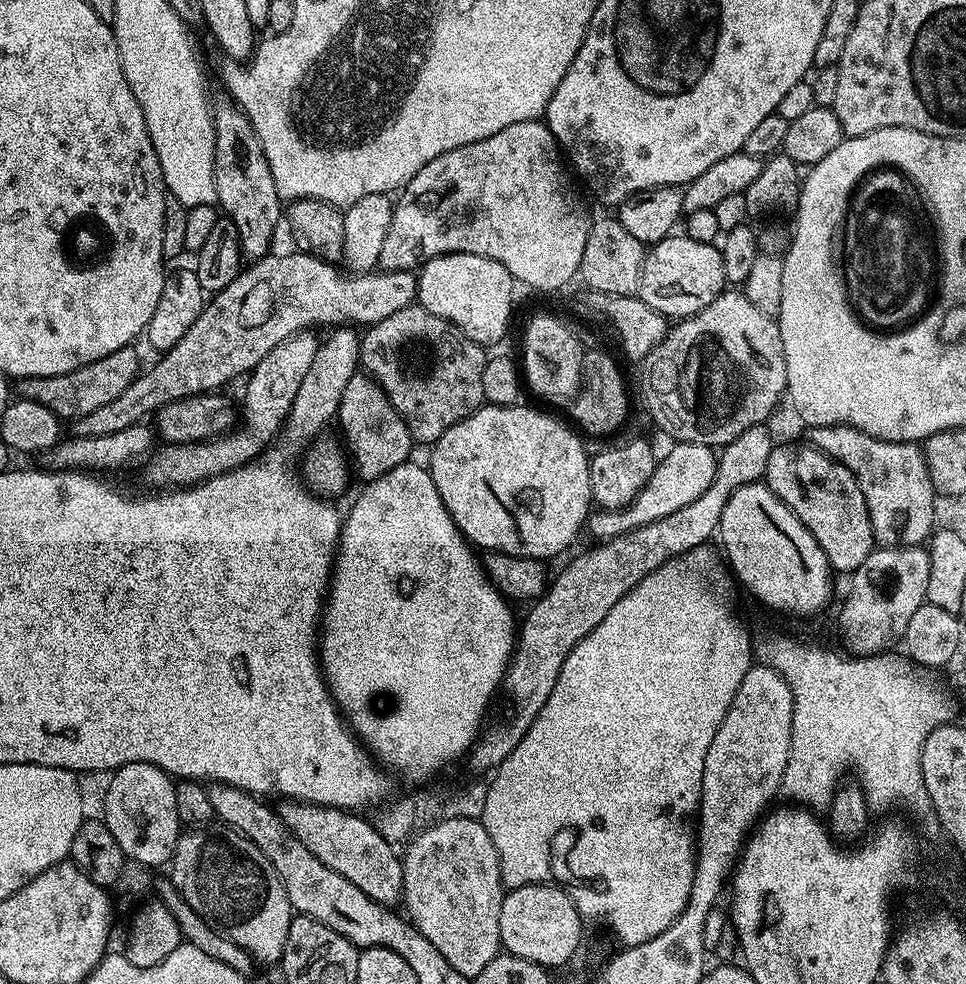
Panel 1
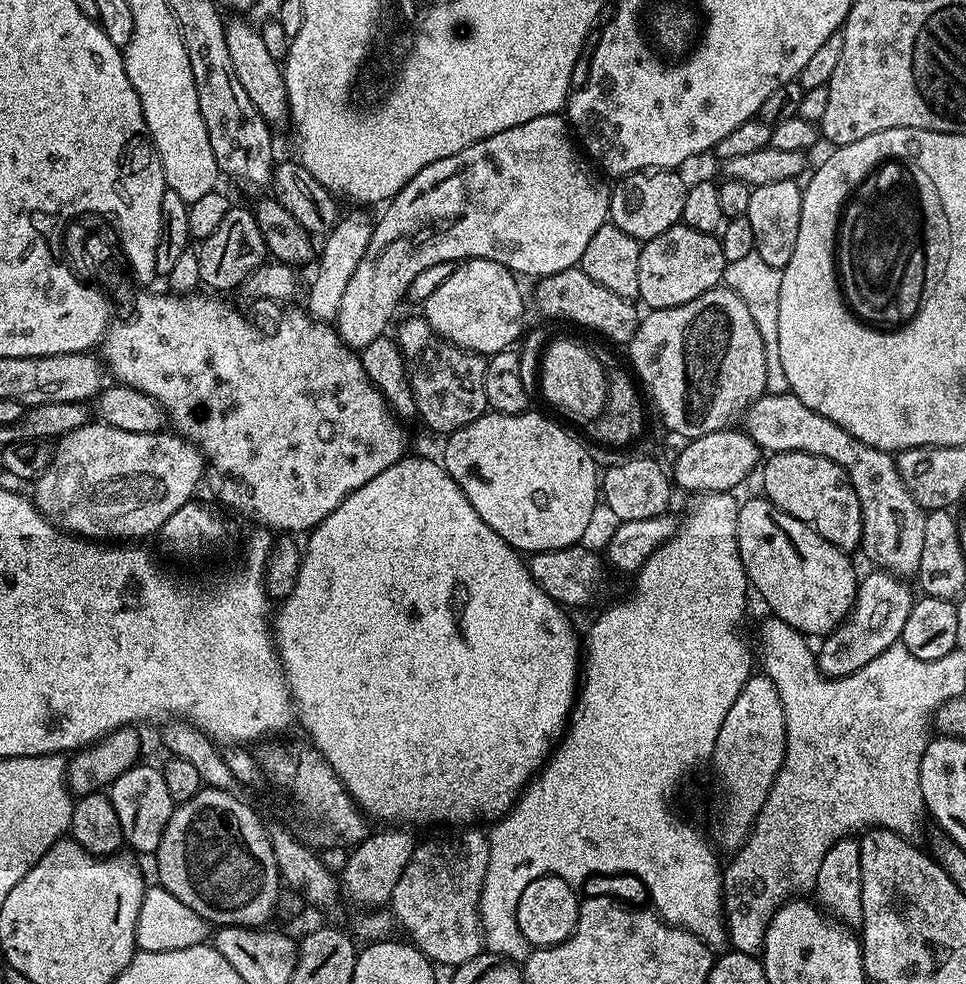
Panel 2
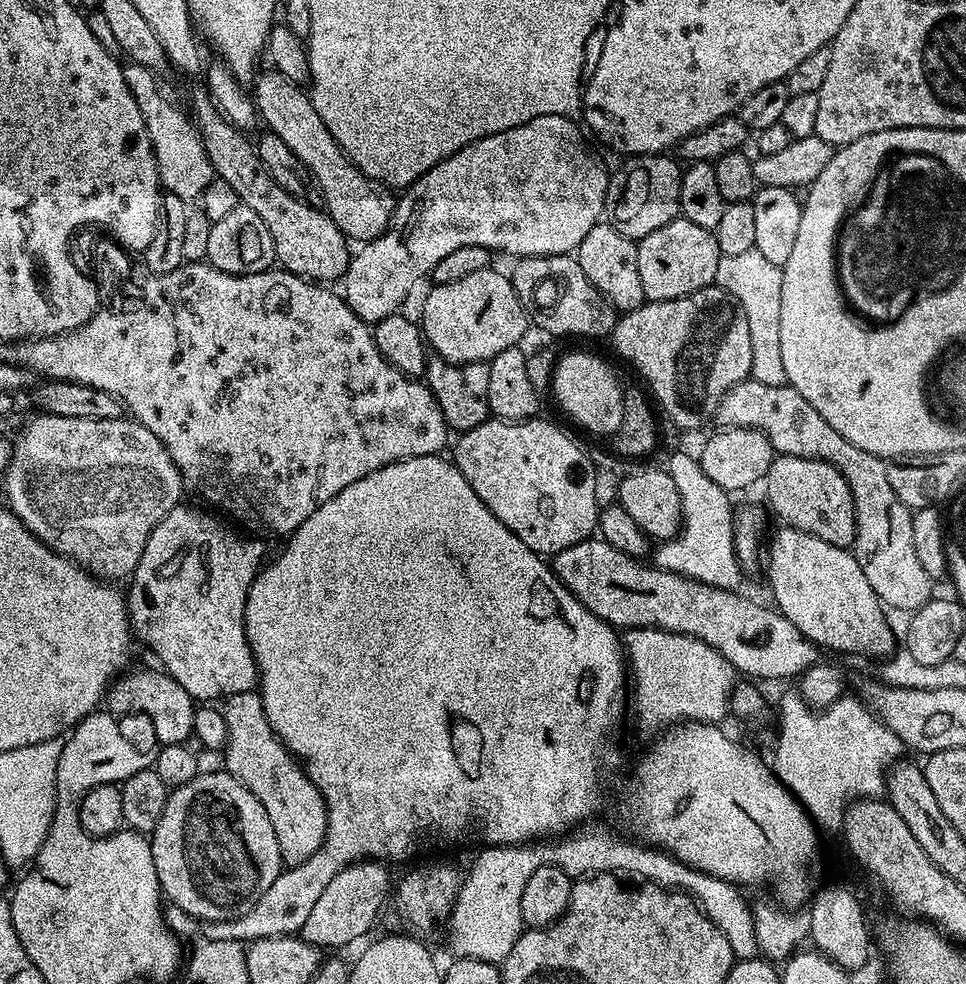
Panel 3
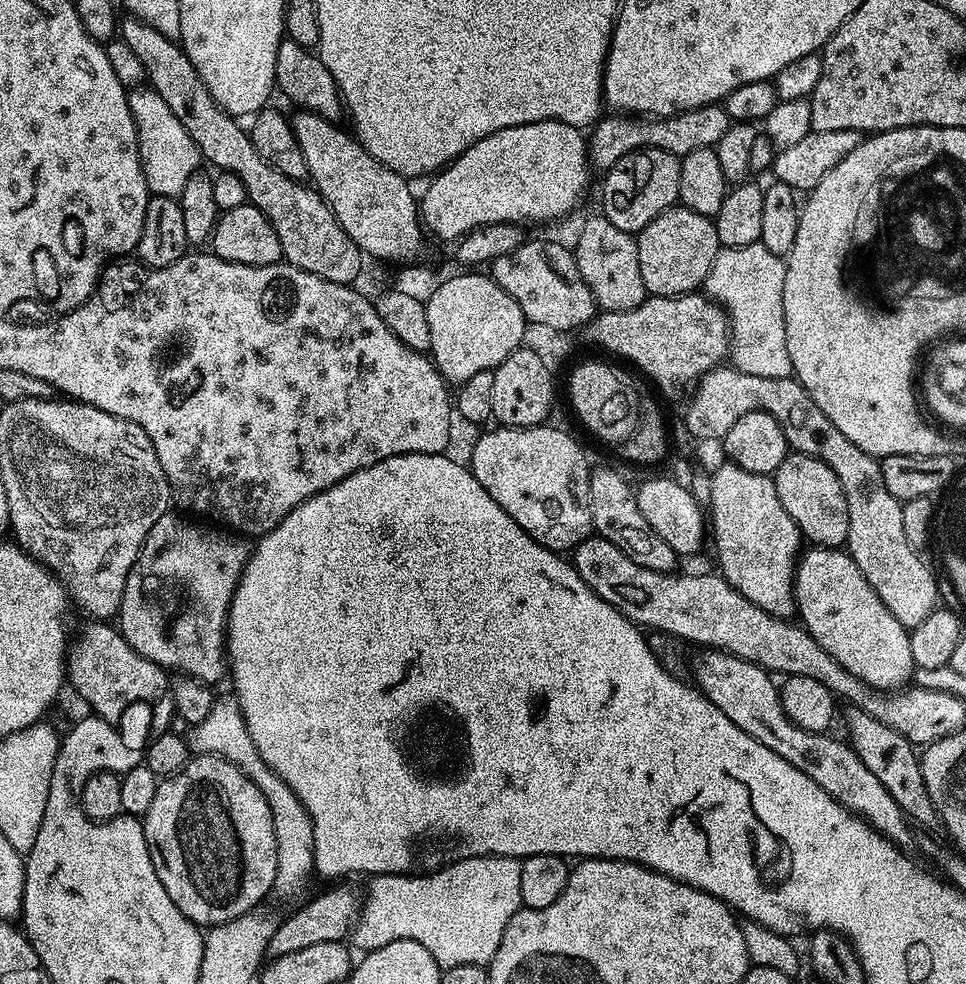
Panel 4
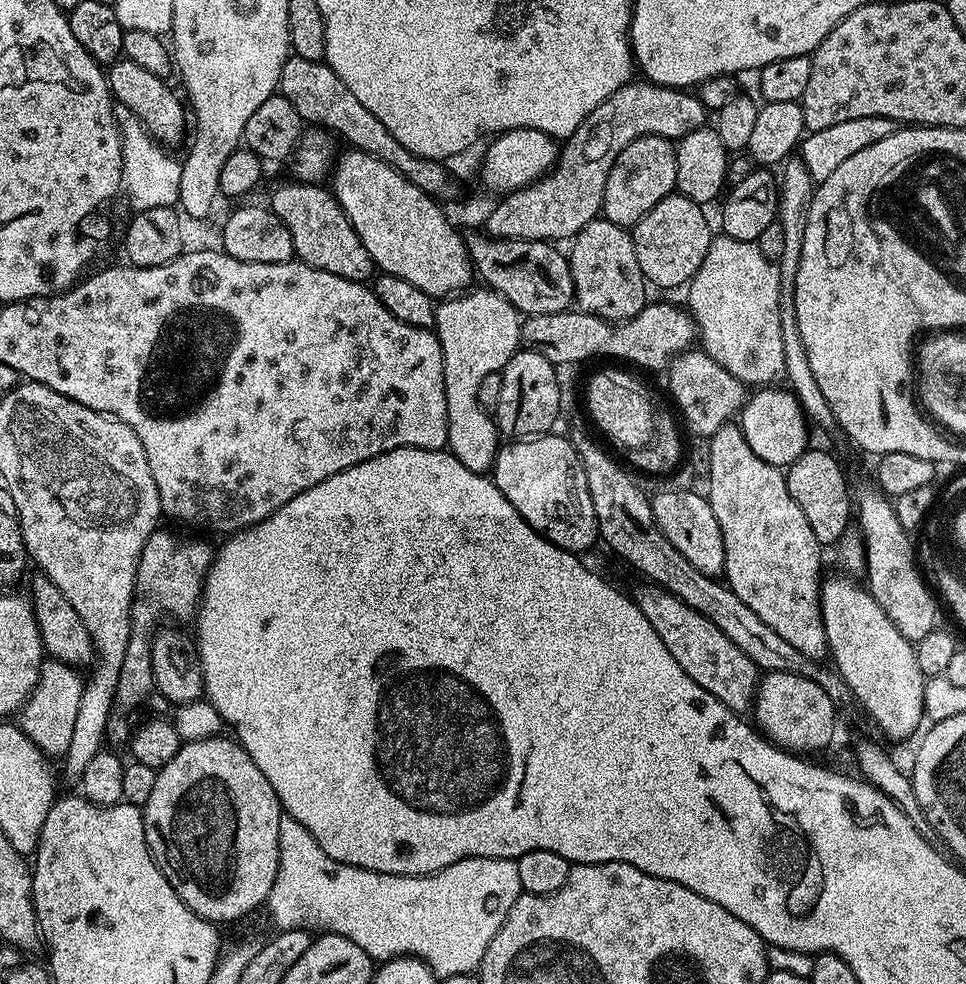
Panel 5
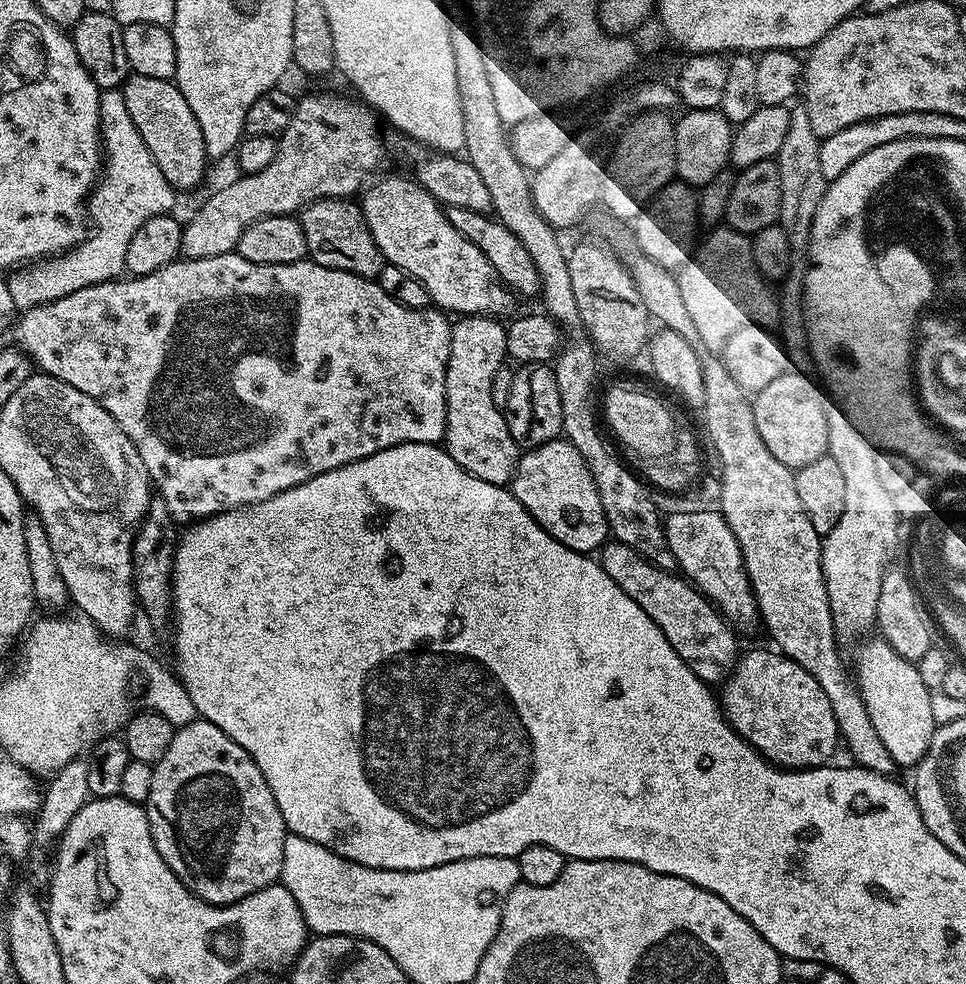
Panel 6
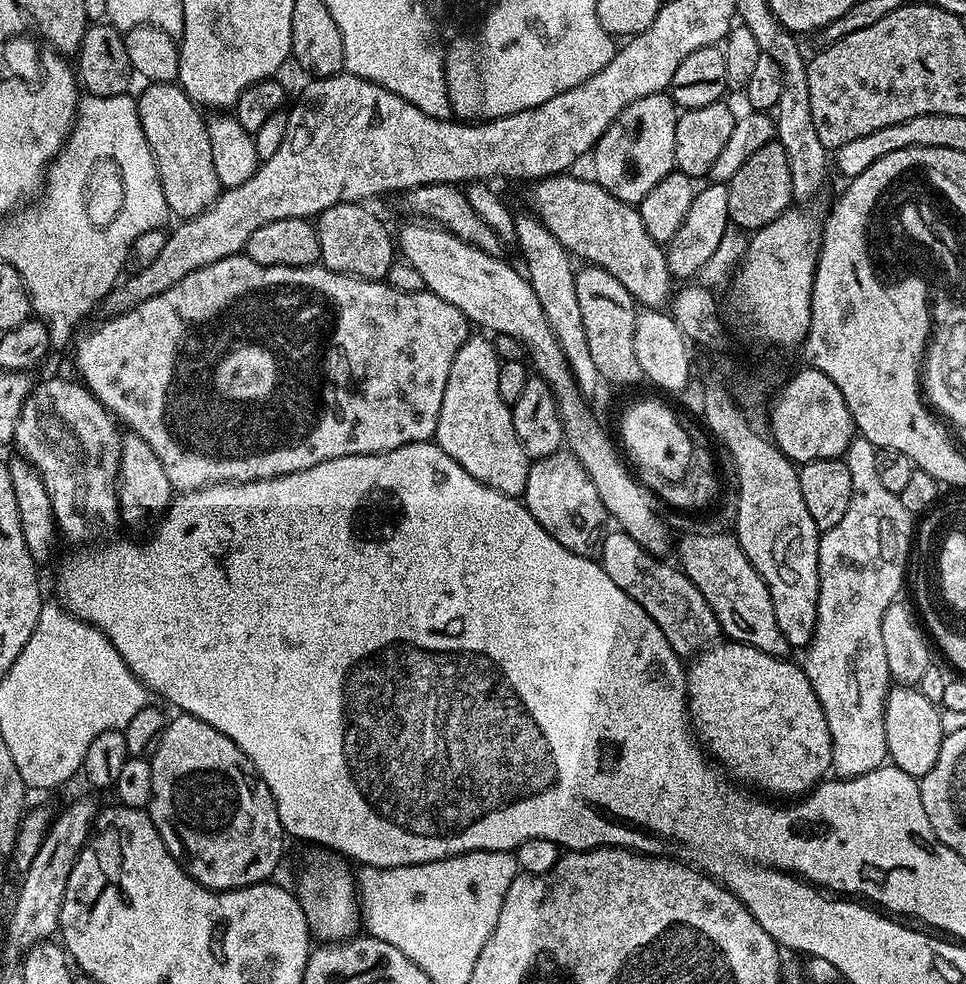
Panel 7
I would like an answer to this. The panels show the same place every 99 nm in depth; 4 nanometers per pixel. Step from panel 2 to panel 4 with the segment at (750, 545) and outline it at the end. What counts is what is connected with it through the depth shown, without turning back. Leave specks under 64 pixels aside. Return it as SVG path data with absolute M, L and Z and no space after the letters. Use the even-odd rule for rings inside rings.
M812 546L809 547L809 549L809 552L807 549L807 551L801 555L796 566L796 612L798 613L799 623L812 635L814 642L818 642L818 646L822 646L822 650L826 650L826 654L830 654L830 658L834 658L843 668L850 670L850 674L862 678L862 682L866 682L872 689L903 689L914 676L914 665L912 663L912 655L910 654L909 629L904 628L902 622L898 622L898 618L894 618L894 614L890 614L890 610L886 610L882 598L878 598L878 594L874 594L870 582L866 582L866 574L862 574L862 570L858 570L858 566L852 561L847 551L838 548L821 548L819 546Z

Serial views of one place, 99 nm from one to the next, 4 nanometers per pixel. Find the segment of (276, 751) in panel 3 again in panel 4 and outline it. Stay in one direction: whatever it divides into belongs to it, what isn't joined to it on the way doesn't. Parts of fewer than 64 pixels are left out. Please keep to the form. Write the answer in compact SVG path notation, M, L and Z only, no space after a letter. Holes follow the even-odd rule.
M217 695L210 706L210 714L202 718L202 722L191 725L187 733L189 749L196 754L207 754L210 756L223 756L242 774L246 774L256 783L258 790L266 798L270 806L270 814L274 821L274 838L276 839L276 883L275 891L281 892L284 896L292 896L295 892L300 892L304 888L304 883L308 880L308 875L313 875L314 865L312 863L312 851L314 850L314 838L312 837L312 820L308 817L308 811L302 806L302 802L294 794L270 766L258 754L254 746L254 738L250 738L250 730L246 728L244 715L240 712L240 704L235 695Z

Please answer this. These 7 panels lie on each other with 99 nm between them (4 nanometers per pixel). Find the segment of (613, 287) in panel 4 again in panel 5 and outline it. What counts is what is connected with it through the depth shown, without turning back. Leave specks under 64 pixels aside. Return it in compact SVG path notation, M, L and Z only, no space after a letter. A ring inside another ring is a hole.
M607 218L592 220L577 236L572 237L570 247L572 247L572 252L567 253L568 265L574 282L574 304L579 311L589 312L603 320L619 322L634 318L644 309L646 281L638 266L638 258L634 254L632 233L625 225L615 224Z

